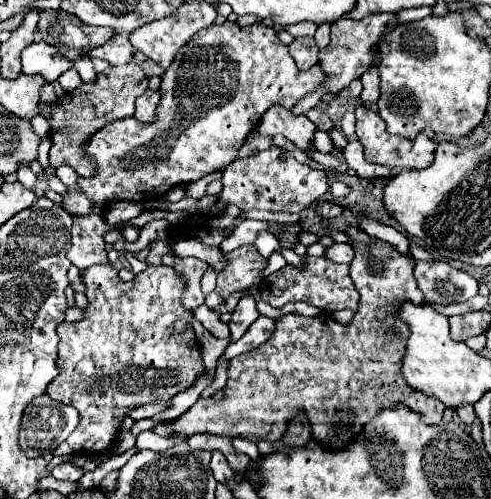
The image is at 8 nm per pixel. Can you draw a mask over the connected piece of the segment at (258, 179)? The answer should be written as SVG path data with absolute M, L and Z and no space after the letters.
M269 147L265 151L257 151L255 155L233 161L223 173L223 191L219 193L219 201L223 205L237 205L239 209L265 209L265 211L287 211L301 213L307 205L319 199L329 191L329 183L325 171L311 169L309 165L301 165L295 157L291 157L285 149Z

